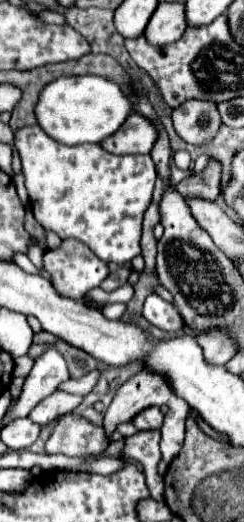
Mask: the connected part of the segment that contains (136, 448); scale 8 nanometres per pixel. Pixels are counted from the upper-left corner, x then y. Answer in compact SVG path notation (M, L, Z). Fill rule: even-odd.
M148 430L126 438L122 448L122 458L136 458L142 464L146 484L154 500L164 498L164 482L162 476L158 474L158 462L160 462L158 444L160 444L160 432Z

